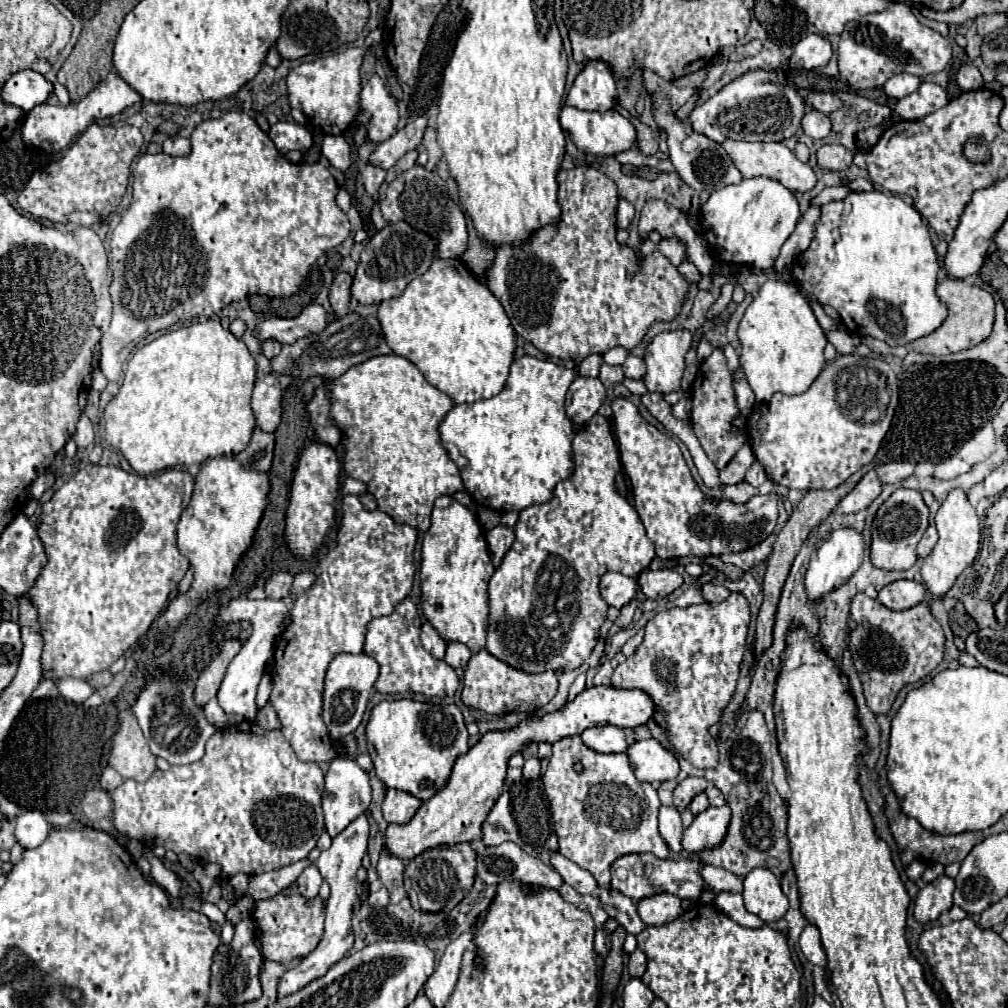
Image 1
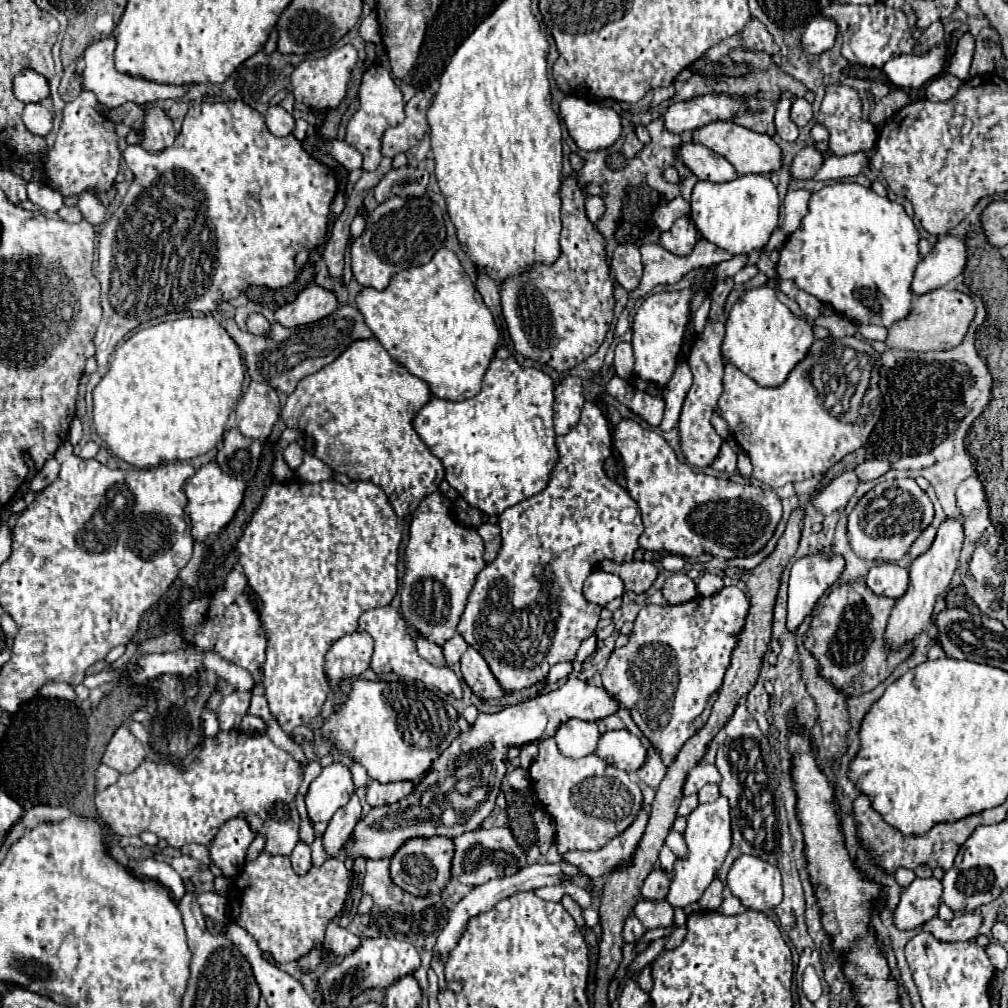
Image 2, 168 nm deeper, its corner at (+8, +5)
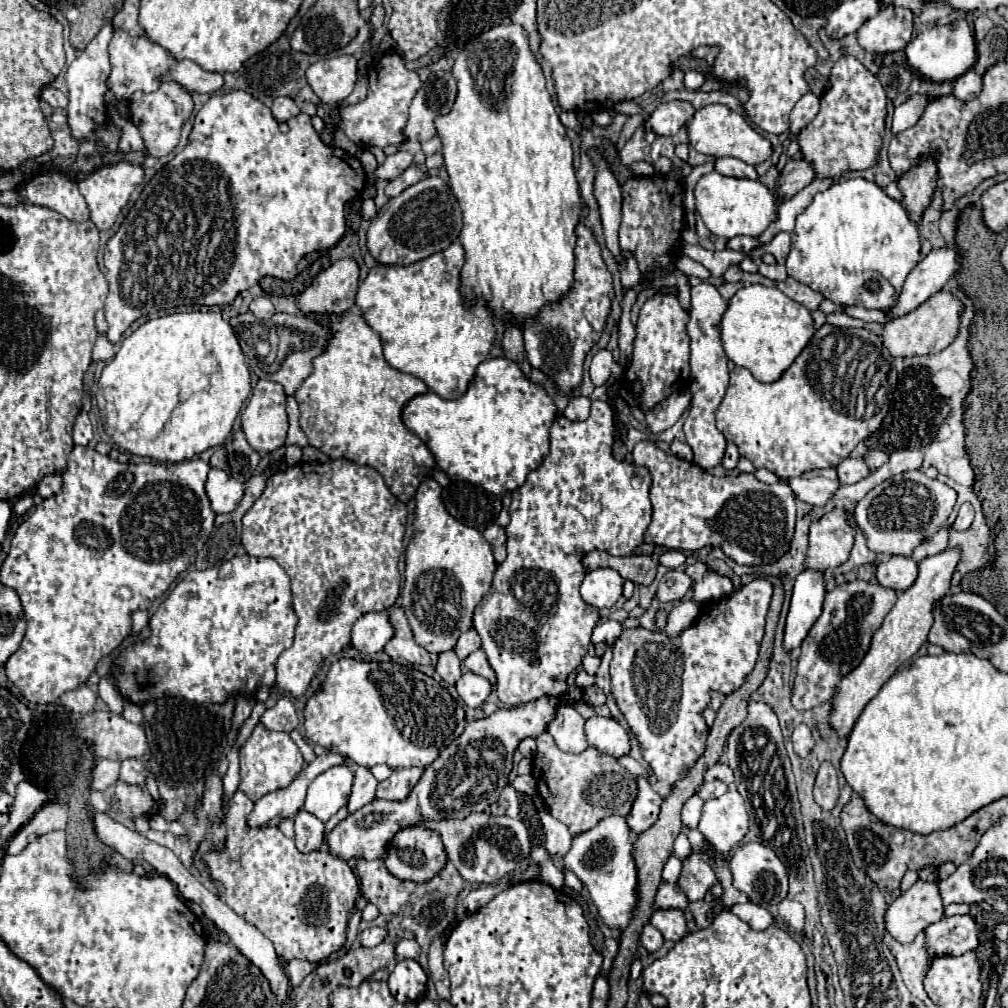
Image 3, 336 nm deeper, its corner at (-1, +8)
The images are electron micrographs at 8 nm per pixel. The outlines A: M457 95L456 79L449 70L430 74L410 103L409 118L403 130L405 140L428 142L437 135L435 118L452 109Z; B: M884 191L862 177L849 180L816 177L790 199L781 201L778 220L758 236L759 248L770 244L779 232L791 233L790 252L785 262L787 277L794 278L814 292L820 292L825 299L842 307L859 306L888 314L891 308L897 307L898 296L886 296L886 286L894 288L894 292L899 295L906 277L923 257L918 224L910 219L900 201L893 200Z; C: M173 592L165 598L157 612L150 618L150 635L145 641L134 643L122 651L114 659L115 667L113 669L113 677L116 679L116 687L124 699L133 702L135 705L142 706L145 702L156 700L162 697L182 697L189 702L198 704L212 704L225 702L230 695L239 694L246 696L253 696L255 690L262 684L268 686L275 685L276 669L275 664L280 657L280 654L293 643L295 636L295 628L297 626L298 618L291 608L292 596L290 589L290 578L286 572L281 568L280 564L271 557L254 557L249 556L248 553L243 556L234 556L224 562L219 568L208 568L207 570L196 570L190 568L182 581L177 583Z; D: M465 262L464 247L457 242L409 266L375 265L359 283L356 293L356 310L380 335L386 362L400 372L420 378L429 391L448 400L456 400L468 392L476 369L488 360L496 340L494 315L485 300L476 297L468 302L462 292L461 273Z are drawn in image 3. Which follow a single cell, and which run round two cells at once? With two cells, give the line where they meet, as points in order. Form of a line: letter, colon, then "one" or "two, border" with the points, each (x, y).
A: one
B: two, border (836, 180), (823, 191), (819, 191), (811, 199), (797, 216), (791, 233)
C: one
D: one

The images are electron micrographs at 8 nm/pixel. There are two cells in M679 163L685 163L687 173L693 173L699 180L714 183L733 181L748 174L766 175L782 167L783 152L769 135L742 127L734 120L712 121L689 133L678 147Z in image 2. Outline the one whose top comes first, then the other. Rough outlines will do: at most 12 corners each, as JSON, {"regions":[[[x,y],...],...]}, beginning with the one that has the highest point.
{"regions":[[[734,120],[689,133],[690,143],[725,157],[738,176],[782,167],[783,152],[765,133]],[[704,145],[678,147],[679,163],[699,180],[726,183],[735,167]]]}

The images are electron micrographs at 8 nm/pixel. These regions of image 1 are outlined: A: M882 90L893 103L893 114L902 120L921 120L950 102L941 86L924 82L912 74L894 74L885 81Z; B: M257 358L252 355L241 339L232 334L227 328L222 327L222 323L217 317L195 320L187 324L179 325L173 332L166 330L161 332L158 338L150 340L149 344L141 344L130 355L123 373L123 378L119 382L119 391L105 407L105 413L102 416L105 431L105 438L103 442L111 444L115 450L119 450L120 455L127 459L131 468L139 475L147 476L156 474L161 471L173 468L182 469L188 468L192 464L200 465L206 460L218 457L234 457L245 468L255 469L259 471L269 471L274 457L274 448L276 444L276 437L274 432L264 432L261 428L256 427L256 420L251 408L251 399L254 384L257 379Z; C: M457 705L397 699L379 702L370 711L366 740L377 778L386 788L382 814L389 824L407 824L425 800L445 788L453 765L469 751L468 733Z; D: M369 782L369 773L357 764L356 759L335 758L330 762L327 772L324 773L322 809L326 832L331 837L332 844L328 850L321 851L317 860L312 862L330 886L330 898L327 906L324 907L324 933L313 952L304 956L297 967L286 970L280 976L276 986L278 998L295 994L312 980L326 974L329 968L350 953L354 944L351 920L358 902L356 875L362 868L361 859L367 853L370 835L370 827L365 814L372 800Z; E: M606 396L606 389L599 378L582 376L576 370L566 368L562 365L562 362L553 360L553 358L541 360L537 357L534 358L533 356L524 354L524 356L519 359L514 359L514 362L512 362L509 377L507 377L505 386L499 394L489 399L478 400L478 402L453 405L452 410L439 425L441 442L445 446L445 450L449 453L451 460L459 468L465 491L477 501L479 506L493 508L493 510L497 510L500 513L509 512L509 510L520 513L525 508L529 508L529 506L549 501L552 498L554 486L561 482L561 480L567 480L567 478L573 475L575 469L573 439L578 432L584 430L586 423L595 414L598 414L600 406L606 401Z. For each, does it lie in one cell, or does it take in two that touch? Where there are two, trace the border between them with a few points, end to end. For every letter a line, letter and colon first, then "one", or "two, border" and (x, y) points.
A: two, border (922, 81), (911, 93), (892, 102)
B: two, border (255, 426), (246, 446), (233, 456)
C: two, border (386, 789), (394, 787), (406, 791), (416, 796), (422, 802)
D: two, border (364, 814), (361, 813), (337, 835), (331, 838)
E: two, border (577, 373), (567, 388), (564, 407), (566, 414), (577, 425), (583, 426)

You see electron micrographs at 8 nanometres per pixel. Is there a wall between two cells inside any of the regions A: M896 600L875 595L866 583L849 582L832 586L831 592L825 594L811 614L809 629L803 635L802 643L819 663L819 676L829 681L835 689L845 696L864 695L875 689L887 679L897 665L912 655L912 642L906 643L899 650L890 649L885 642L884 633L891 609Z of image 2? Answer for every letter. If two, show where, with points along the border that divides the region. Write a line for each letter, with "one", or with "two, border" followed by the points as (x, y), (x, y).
A: one

